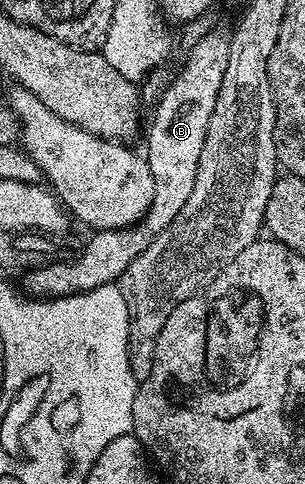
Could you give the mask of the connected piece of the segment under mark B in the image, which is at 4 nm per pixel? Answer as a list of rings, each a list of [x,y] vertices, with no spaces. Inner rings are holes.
[[[207,33],[202,36],[201,39],[193,42],[194,48],[190,51],[190,56],[186,59],[186,64],[178,71],[178,76],[175,79],[171,78],[167,82],[165,91],[157,98],[158,112],[154,115],[154,124],[150,127],[150,132],[146,135],[146,151],[144,150],[144,158],[146,163],[150,167],[150,172],[154,178],[154,196],[152,197],[152,205],[146,211],[145,219],[142,219],[138,223],[135,223],[133,227],[121,227],[115,231],[94,231],[91,234],[91,239],[87,241],[86,248],[82,251],[82,256],[79,259],[70,259],[67,263],[53,263],[53,261],[47,262],[40,267],[31,267],[25,272],[26,275],[22,279],[21,290],[25,292],[27,296],[34,299],[65,299],[67,295],[82,295],[86,291],[91,291],[97,287],[103,287],[109,283],[117,284],[121,280],[122,275],[128,269],[128,265],[132,265],[132,261],[136,261],[136,257],[140,257],[140,253],[144,253],[144,249],[148,249],[148,245],[152,245],[152,241],[156,237],[160,237],[160,233],[164,233],[164,229],[168,229],[168,225],[172,225],[172,221],[176,221],[176,213],[180,213],[180,209],[184,209],[184,204],[188,201],[188,196],[192,194],[192,189],[196,185],[196,173],[198,172],[198,166],[200,165],[200,149],[204,149],[204,137],[208,133],[208,121],[212,117],[212,109],[216,109],[216,97],[218,96],[218,90],[220,89],[220,81],[224,81],[224,69],[228,69],[228,53],[230,52],[230,35],[224,33],[224,35],[213,35],[213,33]]]

